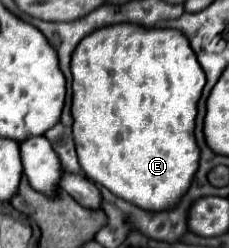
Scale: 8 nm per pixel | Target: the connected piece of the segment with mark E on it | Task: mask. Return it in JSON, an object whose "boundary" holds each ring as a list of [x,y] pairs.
{"boundary":[[[120,23],[118,27],[104,27],[102,31],[94,31],[94,35],[88,35],[78,43],[78,51],[72,55],[72,115],[74,115],[74,143],[78,151],[78,161],[88,179],[94,183],[110,189],[114,195],[122,197],[124,201],[134,203],[136,207],[144,211],[166,211],[172,209],[180,199],[186,195],[186,191],[192,185],[192,179],[198,171],[200,161],[200,149],[194,139],[194,119],[196,119],[196,105],[202,95],[202,89],[206,85],[204,71],[200,63],[196,61],[194,51],[190,51],[190,43],[186,43],[186,37],[180,31],[174,29],[146,29],[146,27],[130,27],[130,23]]]}

